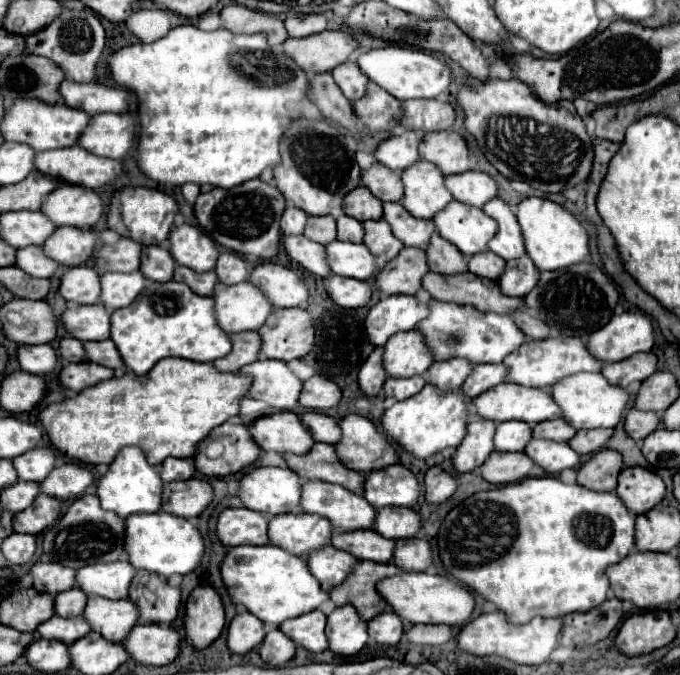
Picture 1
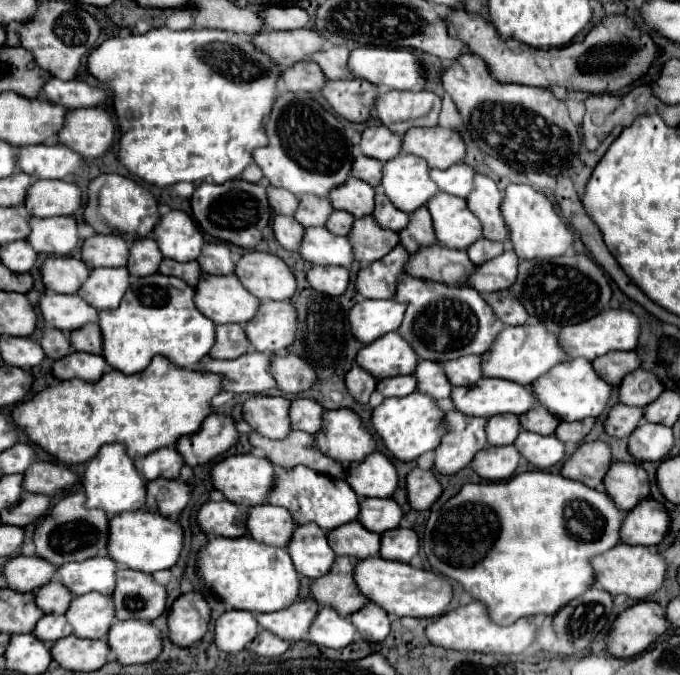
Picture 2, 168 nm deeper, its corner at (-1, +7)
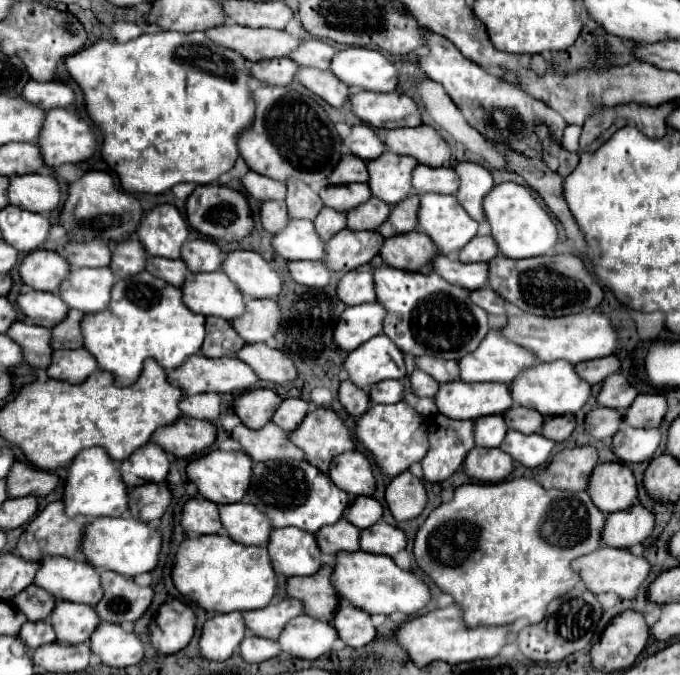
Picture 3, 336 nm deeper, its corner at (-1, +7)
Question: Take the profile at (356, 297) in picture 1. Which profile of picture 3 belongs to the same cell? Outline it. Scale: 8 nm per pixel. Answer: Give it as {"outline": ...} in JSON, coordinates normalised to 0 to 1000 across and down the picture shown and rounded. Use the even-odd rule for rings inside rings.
{"outline":[[[428,387],[428,410],[451,425],[478,425],[487,419],[487,399],[475,387]]]}

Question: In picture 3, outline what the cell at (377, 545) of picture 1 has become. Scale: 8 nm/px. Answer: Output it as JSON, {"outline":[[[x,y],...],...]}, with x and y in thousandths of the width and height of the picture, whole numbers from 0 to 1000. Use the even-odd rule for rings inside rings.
{"outline":[[[499,769],[481,784],[469,784],[469,790],[463,793],[469,801],[469,813],[481,822],[496,822],[499,816],[528,816],[531,784],[522,784],[522,778],[516,778],[507,769]]]}

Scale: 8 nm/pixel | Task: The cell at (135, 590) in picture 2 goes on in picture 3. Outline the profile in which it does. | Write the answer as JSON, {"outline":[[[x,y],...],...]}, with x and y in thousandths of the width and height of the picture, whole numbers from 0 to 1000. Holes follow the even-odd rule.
{"outline":[[[149,846],[151,852],[151,890],[140,896],[149,920],[160,923],[199,923],[213,911],[225,890],[225,873],[201,867],[193,855],[166,849],[166,846]]]}

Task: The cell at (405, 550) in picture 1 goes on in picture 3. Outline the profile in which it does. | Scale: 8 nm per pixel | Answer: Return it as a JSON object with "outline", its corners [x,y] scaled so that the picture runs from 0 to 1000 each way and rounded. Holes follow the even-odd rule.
{"outline":[[[566,772],[551,775],[546,784],[534,784],[531,813],[551,822],[584,822],[599,807],[599,796],[587,781],[578,781]]]}

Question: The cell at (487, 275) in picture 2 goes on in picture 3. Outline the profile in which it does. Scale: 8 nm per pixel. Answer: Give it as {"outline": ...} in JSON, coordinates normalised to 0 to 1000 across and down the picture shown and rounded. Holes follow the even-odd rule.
{"outline":[[[646,378],[640,401],[663,422],[675,422],[681,428],[699,431],[716,422],[719,413],[719,393],[716,390],[678,390],[675,384]]]}

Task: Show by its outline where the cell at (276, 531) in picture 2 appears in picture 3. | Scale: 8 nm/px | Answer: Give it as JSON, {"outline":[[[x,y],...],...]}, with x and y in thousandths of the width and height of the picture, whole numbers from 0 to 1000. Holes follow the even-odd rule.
{"outline":[[[340,745],[325,748],[322,763],[328,772],[331,790],[360,807],[387,807],[393,810],[399,799],[399,769],[369,745]]]}

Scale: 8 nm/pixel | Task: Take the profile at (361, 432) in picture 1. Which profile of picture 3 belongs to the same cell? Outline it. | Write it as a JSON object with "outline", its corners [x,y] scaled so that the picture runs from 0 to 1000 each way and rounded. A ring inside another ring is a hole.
{"outline":[[[475,603],[451,612],[446,630],[428,641],[428,650],[449,668],[451,683],[475,701],[484,698],[496,674],[522,665],[510,627],[490,606]]]}

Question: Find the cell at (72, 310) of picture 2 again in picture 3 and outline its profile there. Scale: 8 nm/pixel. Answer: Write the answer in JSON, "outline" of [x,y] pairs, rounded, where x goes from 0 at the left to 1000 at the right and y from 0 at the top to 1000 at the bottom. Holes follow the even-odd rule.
{"outline":[[[37,428],[40,434],[31,434],[25,443],[25,452],[31,464],[46,473],[51,481],[78,487],[99,470],[99,449],[84,434],[69,431],[49,431]]]}

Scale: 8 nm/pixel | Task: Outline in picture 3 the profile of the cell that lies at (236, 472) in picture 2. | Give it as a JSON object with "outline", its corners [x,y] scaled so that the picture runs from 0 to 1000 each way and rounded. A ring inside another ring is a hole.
{"outline":[[[322,665],[281,683],[275,692],[275,704],[293,721],[293,730],[301,739],[316,742],[319,748],[351,745],[369,719],[369,698],[372,698],[372,680],[363,671],[357,671],[357,668],[334,671],[334,668],[322,668]]]}

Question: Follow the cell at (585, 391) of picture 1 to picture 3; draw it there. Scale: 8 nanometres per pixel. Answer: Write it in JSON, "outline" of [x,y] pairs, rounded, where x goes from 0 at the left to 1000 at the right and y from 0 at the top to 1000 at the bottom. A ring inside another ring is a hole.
{"outline":[[[810,535],[793,538],[787,547],[763,553],[751,567],[751,585],[760,600],[793,609],[801,618],[849,612],[869,588],[869,570],[846,550],[846,541],[837,535]]]}

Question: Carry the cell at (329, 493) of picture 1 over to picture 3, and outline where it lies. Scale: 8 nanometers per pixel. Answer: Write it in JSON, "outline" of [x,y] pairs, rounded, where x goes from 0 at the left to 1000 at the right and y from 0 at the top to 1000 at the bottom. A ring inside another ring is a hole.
{"outline":[[[387,683],[375,686],[369,724],[363,727],[360,742],[372,745],[378,754],[387,754],[396,766],[401,781],[440,781],[451,784],[454,790],[466,790],[478,778],[496,775],[510,748],[513,733],[499,724],[481,701],[472,701],[451,683]]]}

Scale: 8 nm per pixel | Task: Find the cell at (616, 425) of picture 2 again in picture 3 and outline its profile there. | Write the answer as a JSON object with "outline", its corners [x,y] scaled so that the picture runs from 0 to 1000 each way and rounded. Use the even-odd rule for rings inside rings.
{"outline":[[[875,603],[860,618],[860,636],[875,650],[899,650],[910,639],[913,627],[916,627],[916,612],[893,603]]]}

